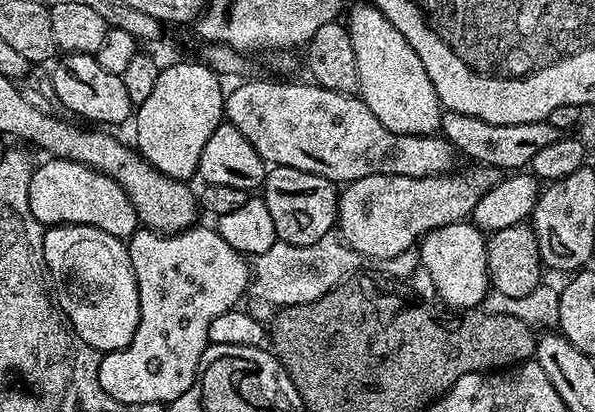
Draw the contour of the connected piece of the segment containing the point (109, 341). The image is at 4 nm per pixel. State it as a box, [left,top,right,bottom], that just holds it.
[42,223,139,353]

